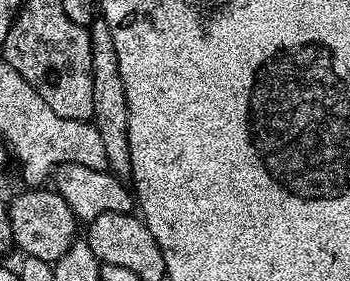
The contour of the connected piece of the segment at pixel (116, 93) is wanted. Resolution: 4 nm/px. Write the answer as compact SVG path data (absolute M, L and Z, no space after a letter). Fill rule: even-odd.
M96 20L91 23L91 55L93 56L93 104L95 105L95 117L93 125L97 132L101 132L101 141L105 144L105 156L107 165L116 178L126 179L131 173L131 145L127 129L129 128L129 108L125 96L125 80L121 80L121 64L117 60L117 48L113 44L113 32L106 22Z

